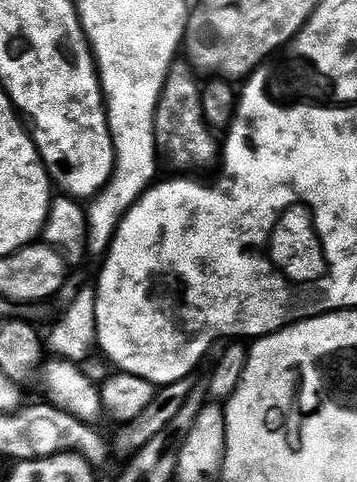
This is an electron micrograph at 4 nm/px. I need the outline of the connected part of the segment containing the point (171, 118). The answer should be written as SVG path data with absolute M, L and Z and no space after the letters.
M175 61L170 67L160 93L154 118L154 136L161 166L170 173L194 173L217 168L220 163L220 143L214 140L215 132L207 123L202 108L203 88L198 85L193 67L186 61Z

